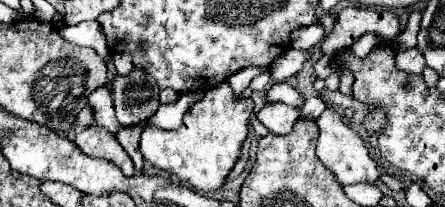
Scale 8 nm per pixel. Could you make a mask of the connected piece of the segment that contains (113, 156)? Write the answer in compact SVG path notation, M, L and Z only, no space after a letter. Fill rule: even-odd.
M90 125L88 129L80 131L74 139L76 147L84 153L84 155L90 155L90 157L100 157L100 159L108 159L112 161L114 165L118 165L122 169L124 175L134 175L136 169L132 165L132 159L128 157L128 153L122 149L122 145L118 145L116 137L100 127L100 125Z

